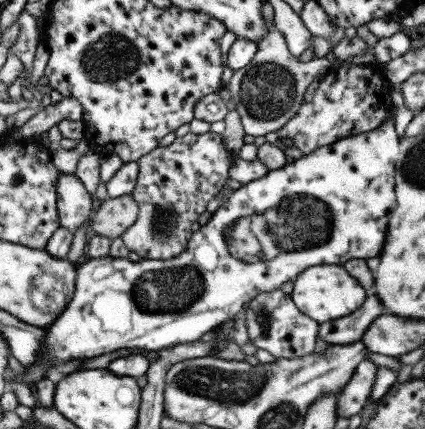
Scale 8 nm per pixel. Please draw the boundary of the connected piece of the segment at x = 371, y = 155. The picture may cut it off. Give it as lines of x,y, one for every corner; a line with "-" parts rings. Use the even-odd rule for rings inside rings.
385,122
378,130
370,131
369,133
354,135
350,138
339,139
336,143
323,145
309,154
303,154
299,159
294,160
290,164
286,164
282,168
269,171
264,177
243,184
240,189
232,191
229,201
220,205
218,209
211,215
208,222
193,232
192,237
186,245
186,249
172,259
144,259
132,261
130,258
122,257
100,257
90,258
84,264
77,265
76,285
74,296
68,302
68,306
64,312
45,329
45,335
42,340
42,364
34,364
28,366
24,375
20,376
20,381
24,385
30,387
30,383
38,383
40,379
49,377
46,371
50,367
56,365
64,365
70,359
88,359
104,355
104,353
112,353
118,349
133,348
145,349
146,351
158,351
158,349
170,349
172,345
178,343
192,343
198,341
203,335
206,335
211,330
214,330
218,325
228,321
228,319
236,319
244,310
244,305
250,303
254,299
254,295
258,293
268,293
268,291
276,291
282,287
282,283
286,281
296,281
296,277
306,271
308,267
317,265
338,265
342,266
346,261
358,258
367,259
376,257
381,254
384,242
386,241
387,229
389,228
390,212
396,207
395,197
395,166
399,154
399,139
400,135
395,131
394,122

